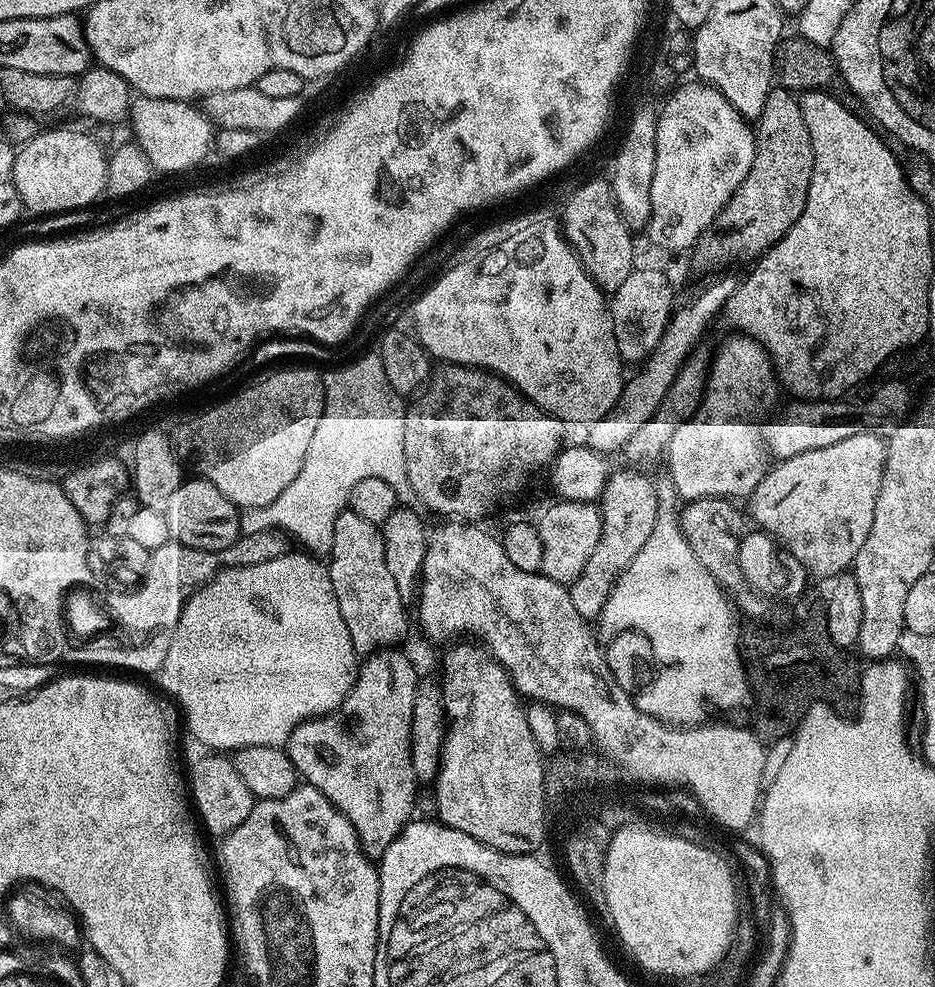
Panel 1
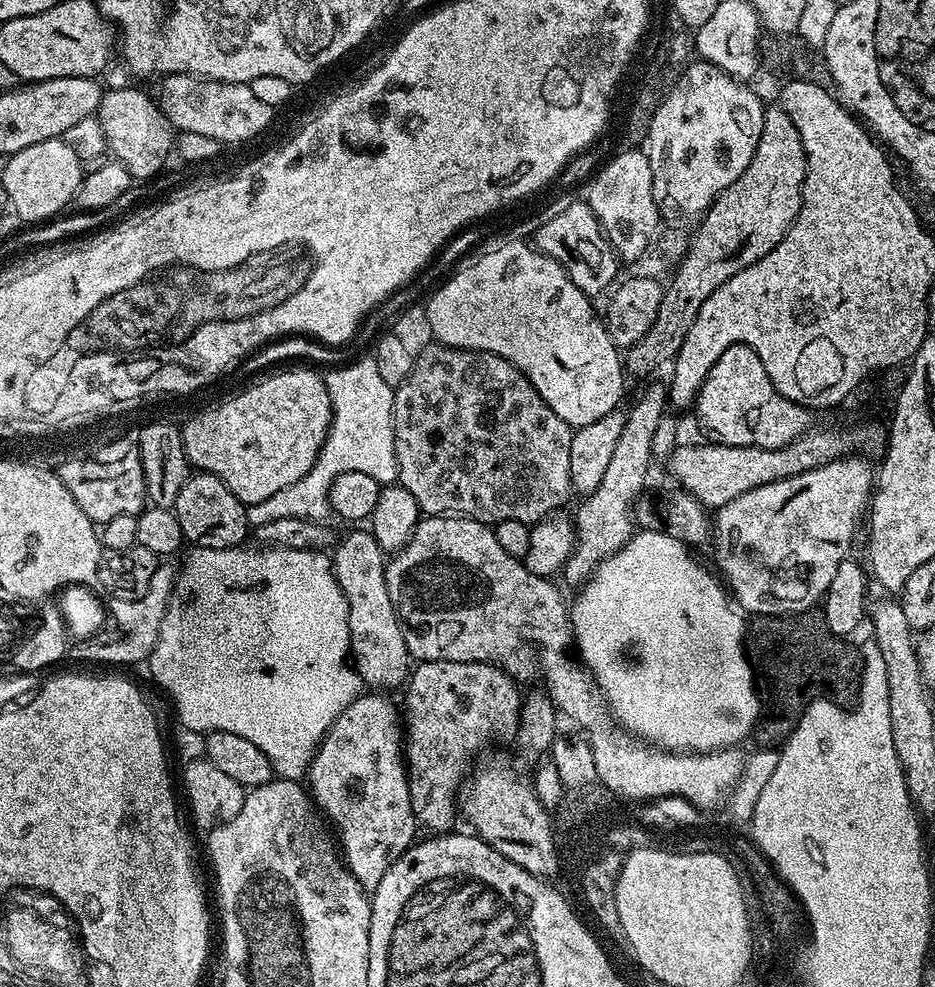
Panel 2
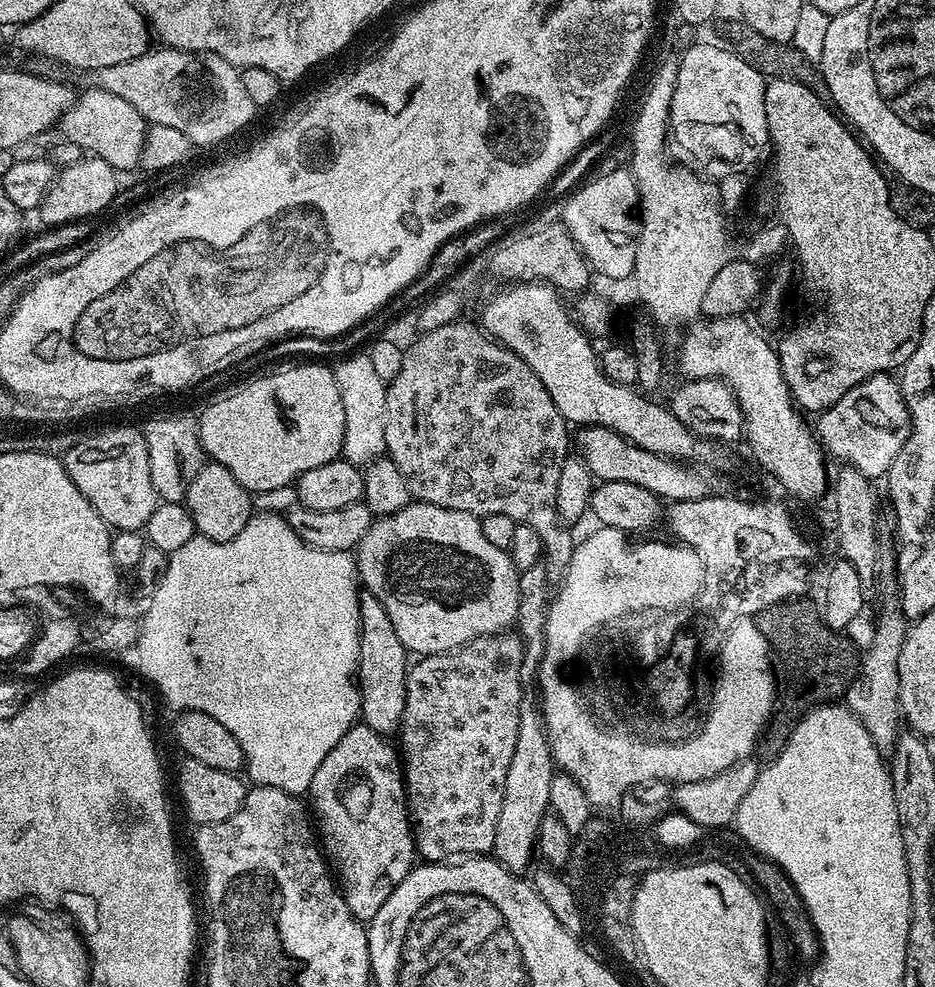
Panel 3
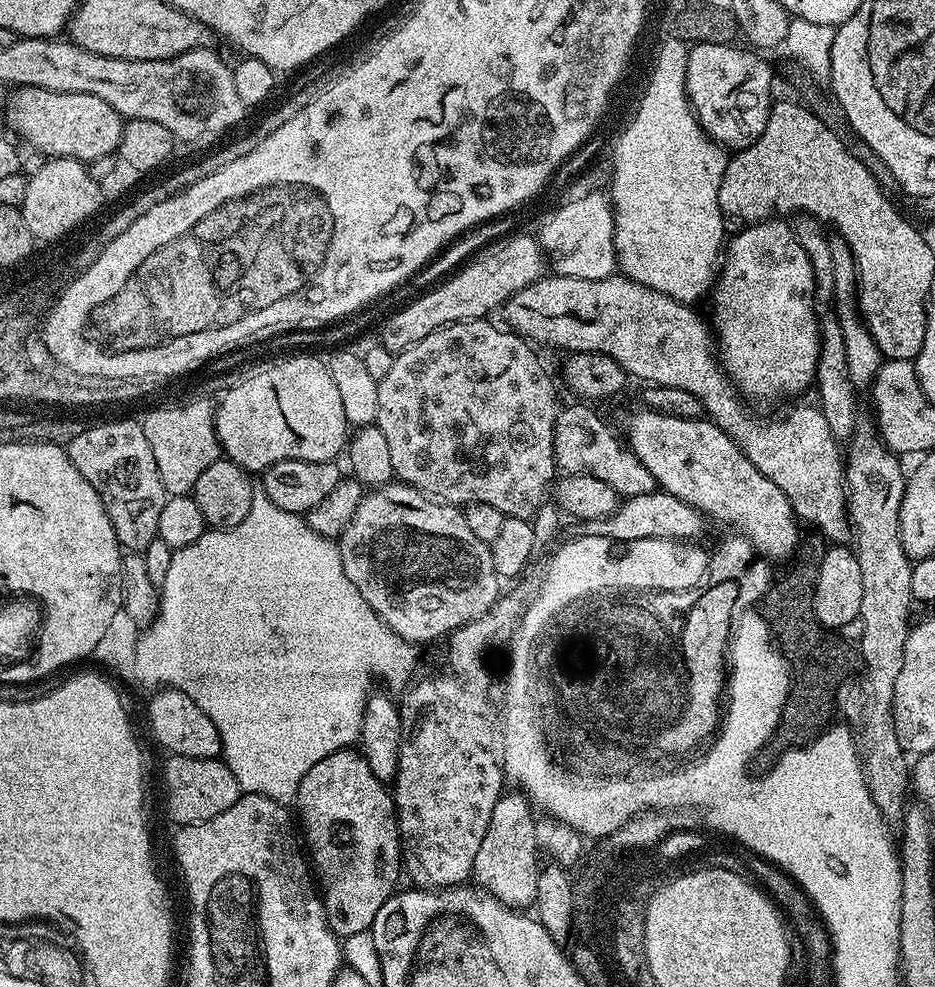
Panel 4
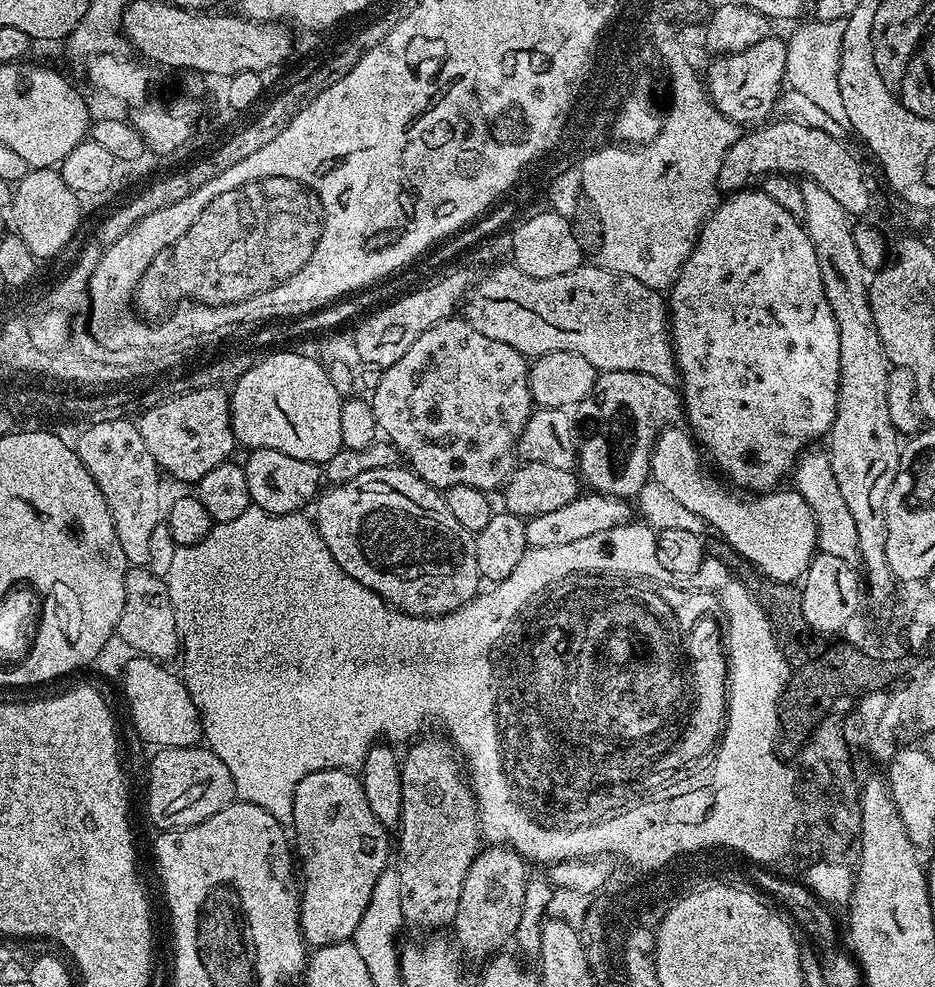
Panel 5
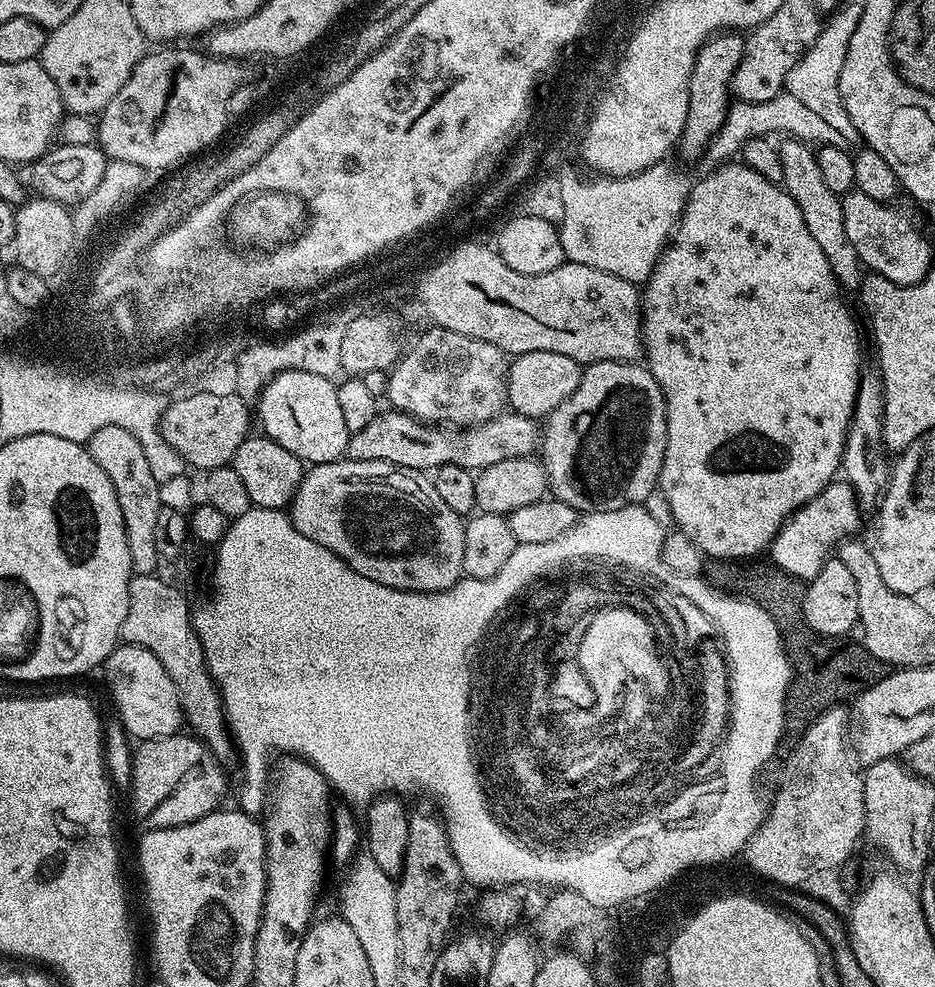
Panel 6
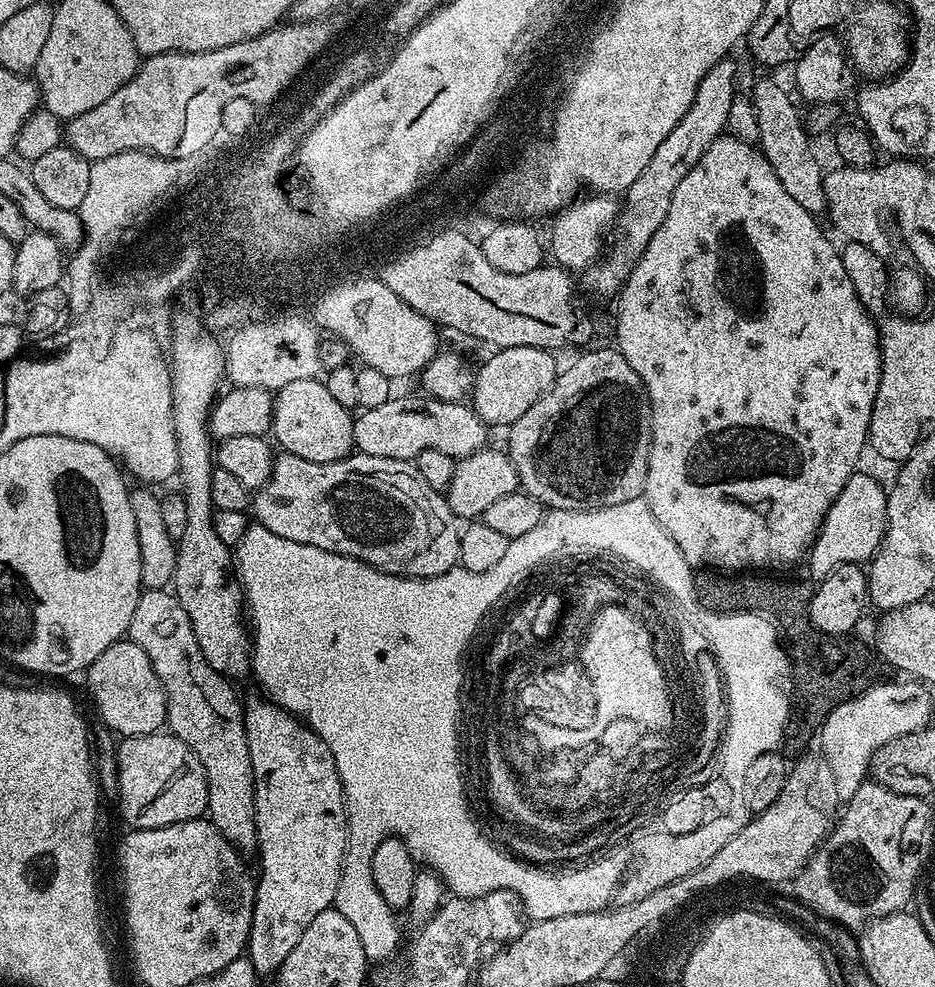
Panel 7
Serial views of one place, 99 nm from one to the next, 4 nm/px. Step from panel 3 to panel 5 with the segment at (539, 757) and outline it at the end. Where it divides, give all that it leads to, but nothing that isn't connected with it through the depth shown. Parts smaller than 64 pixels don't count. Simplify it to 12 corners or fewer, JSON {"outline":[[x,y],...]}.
{"outline":[[476,853],[462,882],[454,943],[484,962],[522,914],[525,857]]}

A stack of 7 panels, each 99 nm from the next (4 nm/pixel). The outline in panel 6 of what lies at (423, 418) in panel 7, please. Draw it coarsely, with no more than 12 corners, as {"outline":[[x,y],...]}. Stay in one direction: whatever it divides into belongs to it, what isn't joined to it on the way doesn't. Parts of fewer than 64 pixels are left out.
{"outline":[[511,410],[459,430],[381,411],[347,459],[479,470],[531,457],[541,425]]}

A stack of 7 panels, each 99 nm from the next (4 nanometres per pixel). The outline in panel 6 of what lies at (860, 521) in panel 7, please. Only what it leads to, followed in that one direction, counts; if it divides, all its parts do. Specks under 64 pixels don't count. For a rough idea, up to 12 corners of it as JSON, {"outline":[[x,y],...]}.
{"outline":[[833,480],[784,521],[771,563],[813,580],[859,533],[852,485]]}

